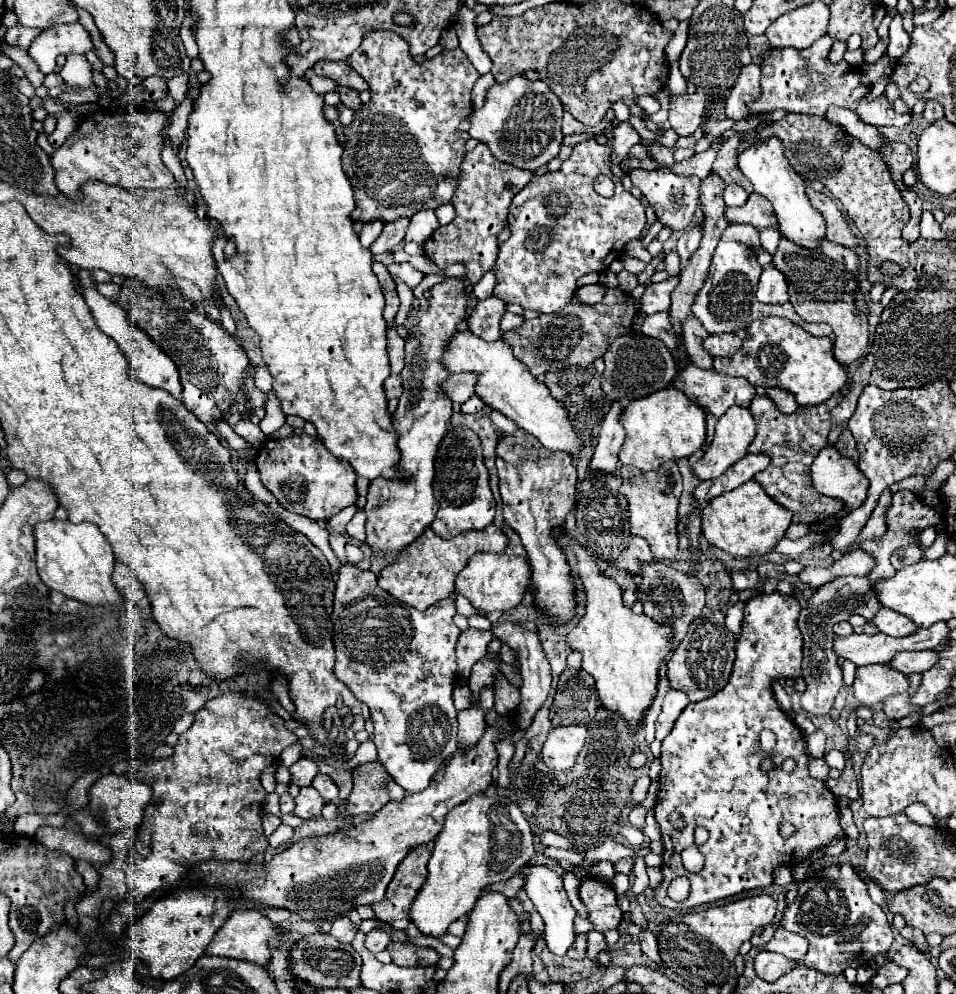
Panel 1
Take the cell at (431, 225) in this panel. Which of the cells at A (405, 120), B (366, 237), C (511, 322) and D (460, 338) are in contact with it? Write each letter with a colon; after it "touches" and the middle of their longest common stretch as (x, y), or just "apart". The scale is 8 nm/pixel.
A: touches (423, 210)
B: apart
C: apart
D: apart

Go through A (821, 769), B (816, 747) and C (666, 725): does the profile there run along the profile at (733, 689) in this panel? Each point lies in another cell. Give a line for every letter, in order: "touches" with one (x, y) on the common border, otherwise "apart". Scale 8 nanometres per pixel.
A: touches (811, 774)
B: touches (807, 749)
C: touches (676, 722)

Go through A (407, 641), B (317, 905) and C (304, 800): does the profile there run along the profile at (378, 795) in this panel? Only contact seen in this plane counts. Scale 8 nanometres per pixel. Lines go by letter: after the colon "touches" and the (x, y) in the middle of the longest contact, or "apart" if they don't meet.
A: touches (385, 767)
B: touches (378, 810)
C: apart

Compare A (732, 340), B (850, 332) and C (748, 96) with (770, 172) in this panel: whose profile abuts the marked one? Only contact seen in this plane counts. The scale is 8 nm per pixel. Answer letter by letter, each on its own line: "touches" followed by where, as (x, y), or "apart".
A: apart
B: touches (799, 243)
C: apart

